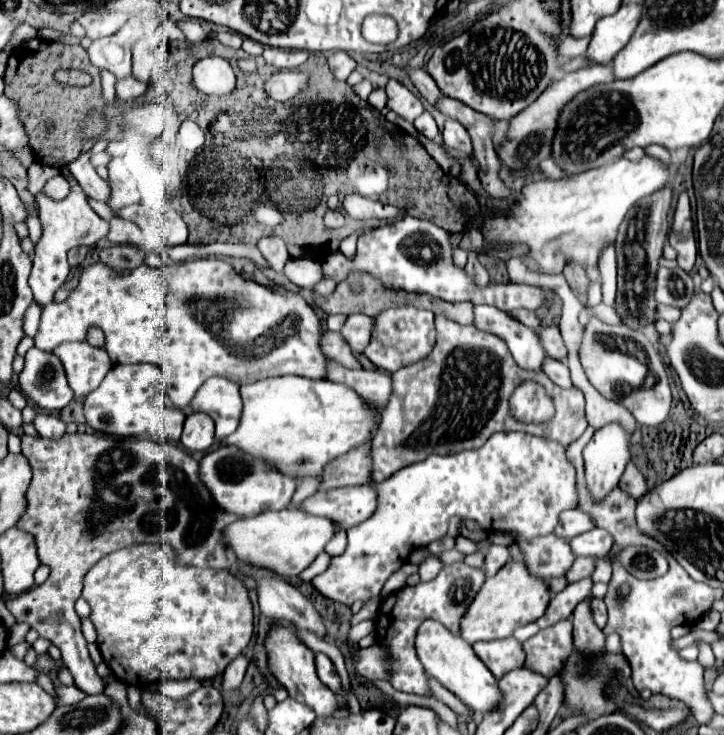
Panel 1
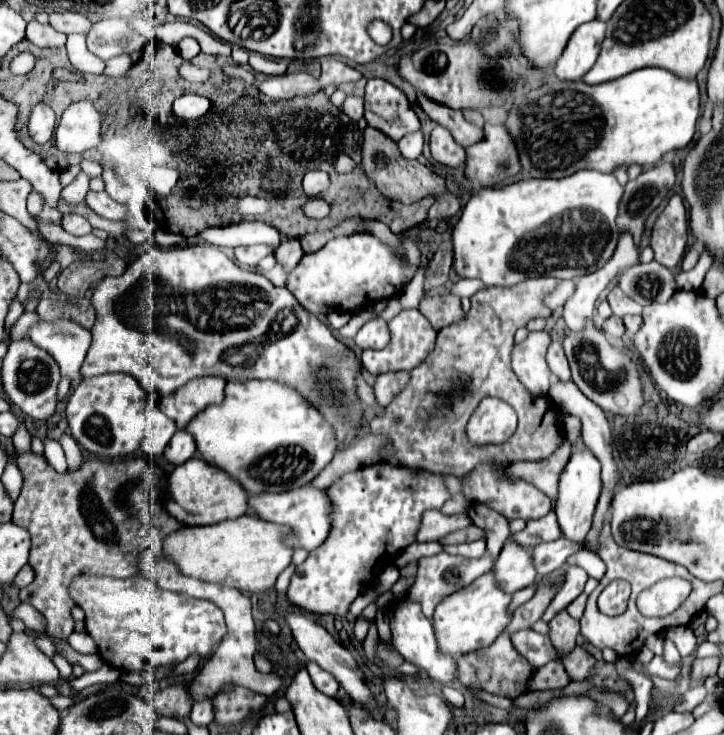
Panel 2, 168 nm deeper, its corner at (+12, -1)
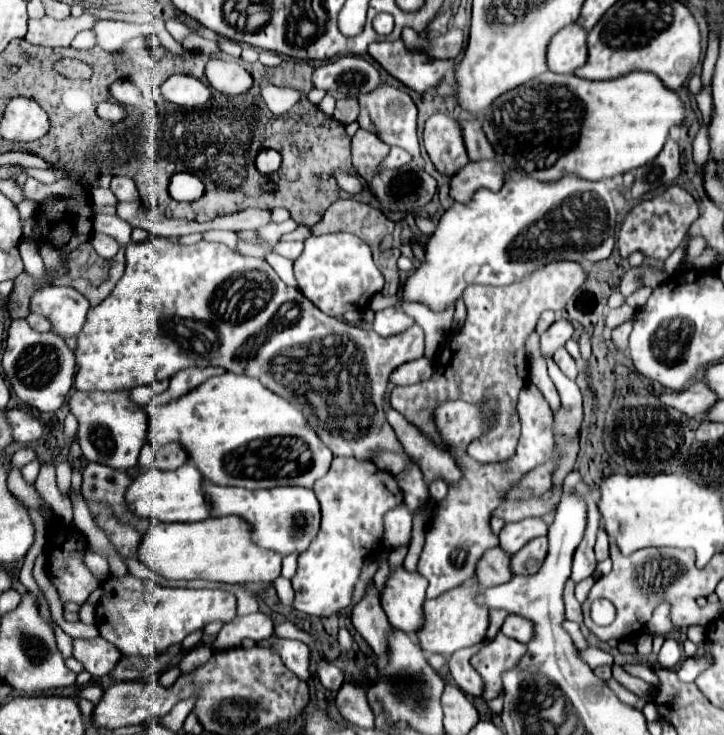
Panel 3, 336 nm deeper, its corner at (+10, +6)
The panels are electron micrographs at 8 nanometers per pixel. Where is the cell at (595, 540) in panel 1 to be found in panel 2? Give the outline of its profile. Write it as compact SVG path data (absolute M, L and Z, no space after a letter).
M558 538L554 542L544 542L532 550L532 564L534 564L538 576L546 576L546 574L562 568L564 560L578 550L582 550L582 546L572 548L572 544L568 544L568 540L564 540L564 538Z

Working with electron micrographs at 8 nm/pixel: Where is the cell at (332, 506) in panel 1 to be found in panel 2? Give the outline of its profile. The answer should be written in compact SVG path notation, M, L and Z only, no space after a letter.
M314 486L294 488L294 490L288 490L288 492L280 492L280 494L250 496L248 510L252 510L252 514L260 520L288 526L292 530L292 540L286 540L286 544L292 546L292 548L300 546L300 548L310 552L310 550L318 548L330 532L330 518L328 518L330 500L322 490L318 490Z

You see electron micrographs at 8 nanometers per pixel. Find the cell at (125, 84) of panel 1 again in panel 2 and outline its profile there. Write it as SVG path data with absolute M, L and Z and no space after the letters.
M120 54L120 56L114 56L112 60L106 62L106 70L104 74L106 76L122 76L128 72L128 68L132 66L132 60L128 54Z

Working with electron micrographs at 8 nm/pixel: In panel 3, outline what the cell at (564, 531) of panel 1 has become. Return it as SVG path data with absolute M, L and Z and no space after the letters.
M530 517L530 519L522 519L518 523L506 523L504 529L500 531L500 547L508 553L518 553L518 549L522 549L528 541L546 535L548 533L548 523L540 517Z

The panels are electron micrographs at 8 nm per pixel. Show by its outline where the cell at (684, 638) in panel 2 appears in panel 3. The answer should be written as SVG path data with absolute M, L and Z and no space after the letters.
M666 601L658 603L658 607L654 609L654 615L646 627L652 635L670 635L672 631L676 631L674 623L670 621L670 605L666 605Z

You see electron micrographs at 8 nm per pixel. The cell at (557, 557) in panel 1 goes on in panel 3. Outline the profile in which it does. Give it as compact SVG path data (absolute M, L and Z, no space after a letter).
M502 547L488 549L476 567L476 579L482 587L494 587L500 583L510 581L510 553Z

